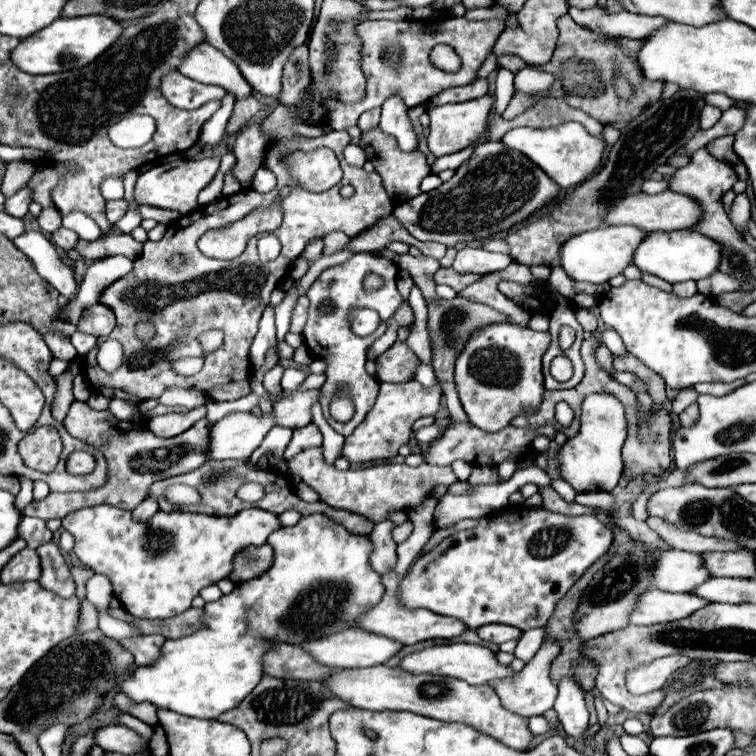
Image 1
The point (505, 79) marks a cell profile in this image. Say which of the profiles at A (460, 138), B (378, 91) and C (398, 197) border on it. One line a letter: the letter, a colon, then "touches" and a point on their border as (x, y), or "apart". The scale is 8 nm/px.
A: touches (493, 103)
B: apart
C: apart

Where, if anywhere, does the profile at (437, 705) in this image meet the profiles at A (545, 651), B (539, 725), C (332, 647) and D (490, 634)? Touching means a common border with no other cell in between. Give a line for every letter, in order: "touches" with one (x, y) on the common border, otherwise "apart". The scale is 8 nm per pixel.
A: touches (507, 707)
B: touches (530, 729)
C: touches (360, 667)
D: apart

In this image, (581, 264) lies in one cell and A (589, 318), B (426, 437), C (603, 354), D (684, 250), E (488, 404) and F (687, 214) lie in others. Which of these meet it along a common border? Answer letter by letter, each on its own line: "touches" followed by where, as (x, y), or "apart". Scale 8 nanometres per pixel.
A: apart
B: apart
C: apart
D: touches (638, 247)
E: apart
F: touches (628, 224)

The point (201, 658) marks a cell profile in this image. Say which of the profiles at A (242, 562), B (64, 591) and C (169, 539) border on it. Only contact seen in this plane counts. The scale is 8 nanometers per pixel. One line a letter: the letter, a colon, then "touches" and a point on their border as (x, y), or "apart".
A: touches (266, 570)
B: apart
C: touches (272, 532)

